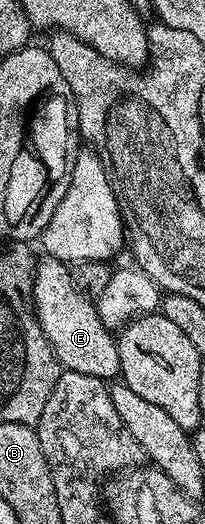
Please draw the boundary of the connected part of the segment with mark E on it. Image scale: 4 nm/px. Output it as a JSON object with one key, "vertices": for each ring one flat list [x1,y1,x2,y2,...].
{"vertices":[[45,254,38,259,33,283,33,308,62,369,93,375,106,382,120,377,117,341,99,318,96,303,73,285,70,265,62,257]]}

